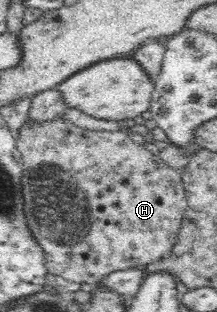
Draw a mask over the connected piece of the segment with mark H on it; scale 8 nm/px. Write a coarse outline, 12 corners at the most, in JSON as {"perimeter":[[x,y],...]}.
{"perimeter":[[64,115],[16,136],[49,274],[156,262],[182,171]]}

